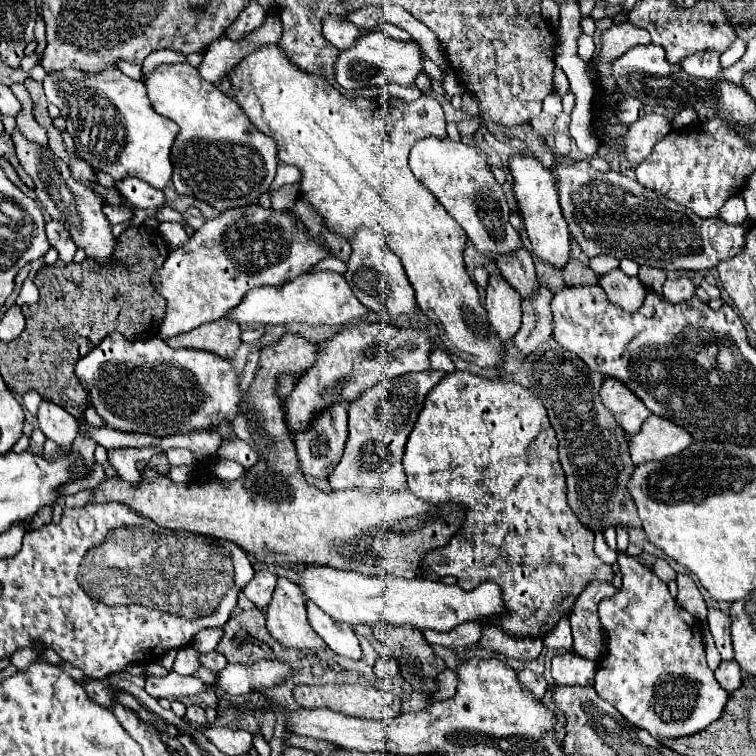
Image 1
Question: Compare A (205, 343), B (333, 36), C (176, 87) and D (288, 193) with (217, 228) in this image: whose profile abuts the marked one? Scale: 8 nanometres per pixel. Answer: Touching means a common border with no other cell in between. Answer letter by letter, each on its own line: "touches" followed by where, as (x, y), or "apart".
A: touches (193, 328)
B: apart
C: touches (239, 207)
D: touches (280, 212)

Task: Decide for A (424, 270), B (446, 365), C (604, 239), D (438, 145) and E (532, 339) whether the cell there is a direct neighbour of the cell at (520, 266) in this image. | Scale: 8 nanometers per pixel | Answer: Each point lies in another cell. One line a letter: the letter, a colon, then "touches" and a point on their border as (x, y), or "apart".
A: apart
B: apart
C: apart
D: touches (508, 255)
E: touches (533, 297)

